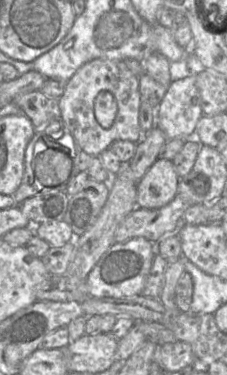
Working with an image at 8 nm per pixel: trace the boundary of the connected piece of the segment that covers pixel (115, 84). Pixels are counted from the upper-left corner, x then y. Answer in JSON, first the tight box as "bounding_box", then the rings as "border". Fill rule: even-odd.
{"bounding_box":[58,59,143,156],"border":[[[93,59],[82,65],[65,84],[65,90],[58,99],[63,125],[75,139],[79,148],[91,156],[99,156],[116,140],[140,142],[143,132],[139,124],[141,97],[139,79],[125,64],[125,61]],[[102,92],[110,92],[117,102],[117,114],[109,128],[103,128],[94,115],[94,101]]]}

